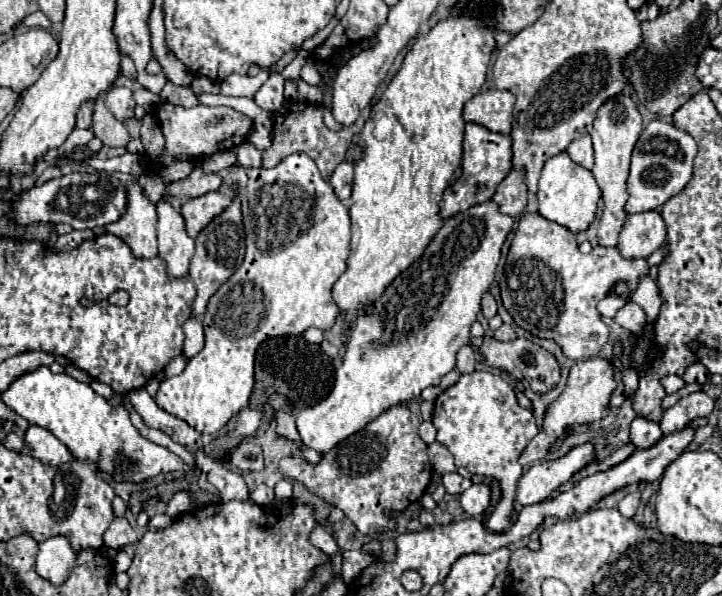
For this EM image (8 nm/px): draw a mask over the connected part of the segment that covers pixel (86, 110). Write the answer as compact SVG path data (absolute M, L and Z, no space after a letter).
M92 100L90 102L84 102L78 110L78 116L76 116L76 128L90 128L92 124Z

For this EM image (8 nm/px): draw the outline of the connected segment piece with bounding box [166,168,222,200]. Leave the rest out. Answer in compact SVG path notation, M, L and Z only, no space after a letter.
M196 168L188 178L168 184L166 192L178 200L184 200L184 198L196 198L206 192L218 190L220 184L222 184L222 178L218 174L206 174L202 168Z

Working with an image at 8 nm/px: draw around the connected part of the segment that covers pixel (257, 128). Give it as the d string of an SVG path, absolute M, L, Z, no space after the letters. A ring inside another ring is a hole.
M252 124L252 130L248 134L248 142L253 144L260 151L266 150L272 144L272 130L268 130L262 124Z

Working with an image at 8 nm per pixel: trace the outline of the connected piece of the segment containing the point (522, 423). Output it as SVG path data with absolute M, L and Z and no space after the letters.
M476 370L472 374L460 376L454 386L436 398L432 424L436 428L436 440L450 450L456 466L464 466L472 474L490 476L500 482L502 500L488 516L486 526L492 532L504 532L510 524L516 482L522 474L518 456L538 434L534 414L518 404L514 390L500 376Z

